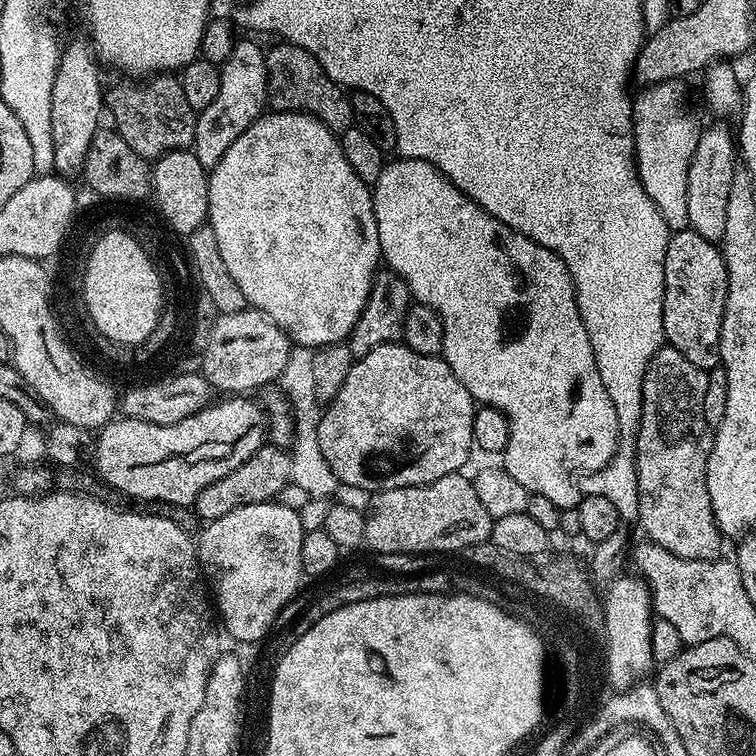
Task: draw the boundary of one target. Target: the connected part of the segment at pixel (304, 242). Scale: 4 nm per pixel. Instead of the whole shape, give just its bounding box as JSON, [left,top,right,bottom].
[207,111,382,348]

